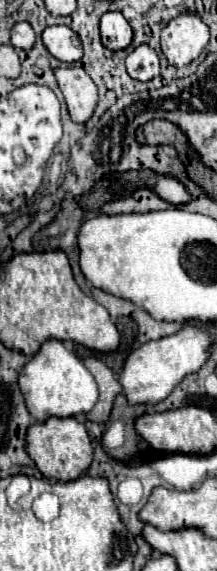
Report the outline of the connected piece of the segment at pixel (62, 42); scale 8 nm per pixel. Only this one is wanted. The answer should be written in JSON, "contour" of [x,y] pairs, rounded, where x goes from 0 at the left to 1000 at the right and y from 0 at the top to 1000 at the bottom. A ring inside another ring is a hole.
{"contour":[[[217,46],[198,77],[281,109],[355,109],[382,98],[373,70],[318,46]]]}

